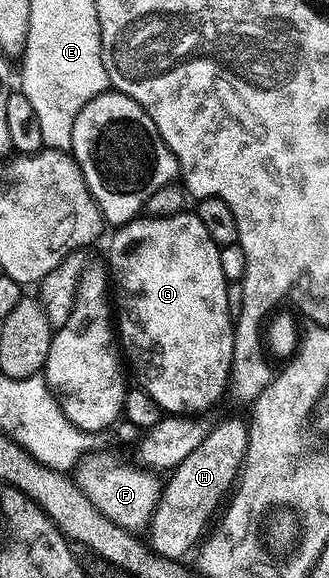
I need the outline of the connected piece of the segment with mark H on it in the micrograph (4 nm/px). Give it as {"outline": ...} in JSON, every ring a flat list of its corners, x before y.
{"outline":[[226,418,219,426,211,425,207,429,200,448,184,456,182,463,169,471,167,478,170,479,165,479,158,506,148,528,148,545,151,551,165,558,182,560,190,549,193,551,203,541,211,525,210,517,219,513,224,499,237,483,247,448,248,426,243,419,241,422,238,418]]}

